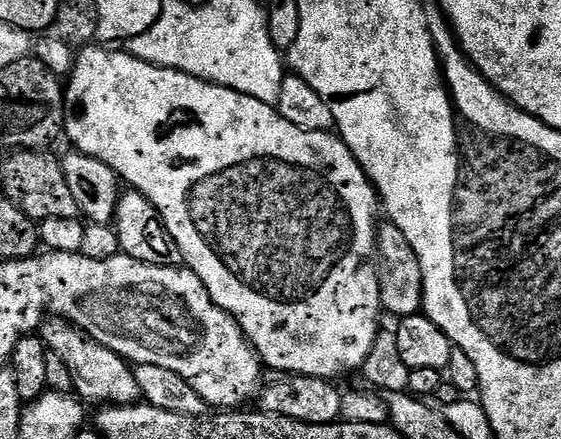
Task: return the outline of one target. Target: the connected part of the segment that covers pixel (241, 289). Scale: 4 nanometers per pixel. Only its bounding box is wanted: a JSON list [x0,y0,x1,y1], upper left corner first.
[63,46,381,378]

